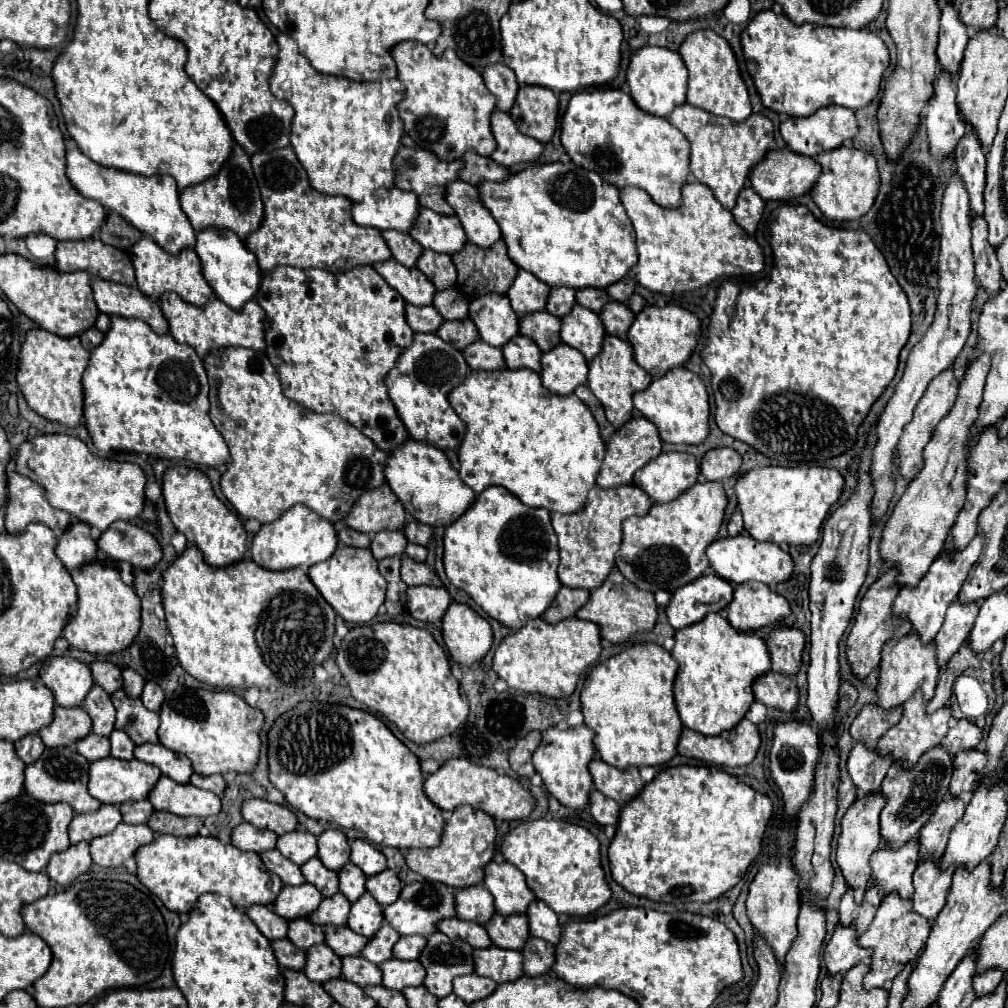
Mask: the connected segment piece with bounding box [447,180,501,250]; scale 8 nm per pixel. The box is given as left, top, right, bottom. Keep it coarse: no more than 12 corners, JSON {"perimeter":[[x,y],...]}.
{"perimeter":[[463,180],[447,190],[469,242],[487,250],[501,228],[477,186]]}

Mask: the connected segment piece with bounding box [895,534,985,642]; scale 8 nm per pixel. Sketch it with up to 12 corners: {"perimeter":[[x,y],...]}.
{"perimeter":[[985,536],[943,552],[919,586],[903,586],[895,610],[923,642],[941,630]]}

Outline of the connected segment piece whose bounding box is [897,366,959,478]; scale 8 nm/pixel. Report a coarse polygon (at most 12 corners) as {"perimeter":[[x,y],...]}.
{"perimeter":[[953,366],[929,382],[901,434],[899,472],[915,478],[923,448],[955,404]]}

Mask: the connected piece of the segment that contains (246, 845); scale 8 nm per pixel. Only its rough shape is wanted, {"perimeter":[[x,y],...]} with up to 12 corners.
{"perimeter":[[247,822],[233,830],[233,846],[267,852],[277,846],[277,834]]}

